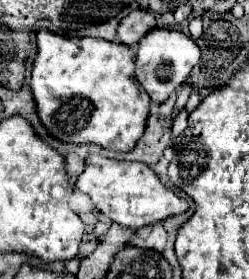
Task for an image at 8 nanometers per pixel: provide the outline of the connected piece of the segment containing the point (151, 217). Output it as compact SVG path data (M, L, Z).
M91 154L85 160L85 170L79 174L75 186L85 192L93 204L113 222L127 228L141 228L165 220L167 216L181 214L189 208L187 200L179 198L171 188L161 184L159 176L147 164L131 164L127 160L113 160Z

